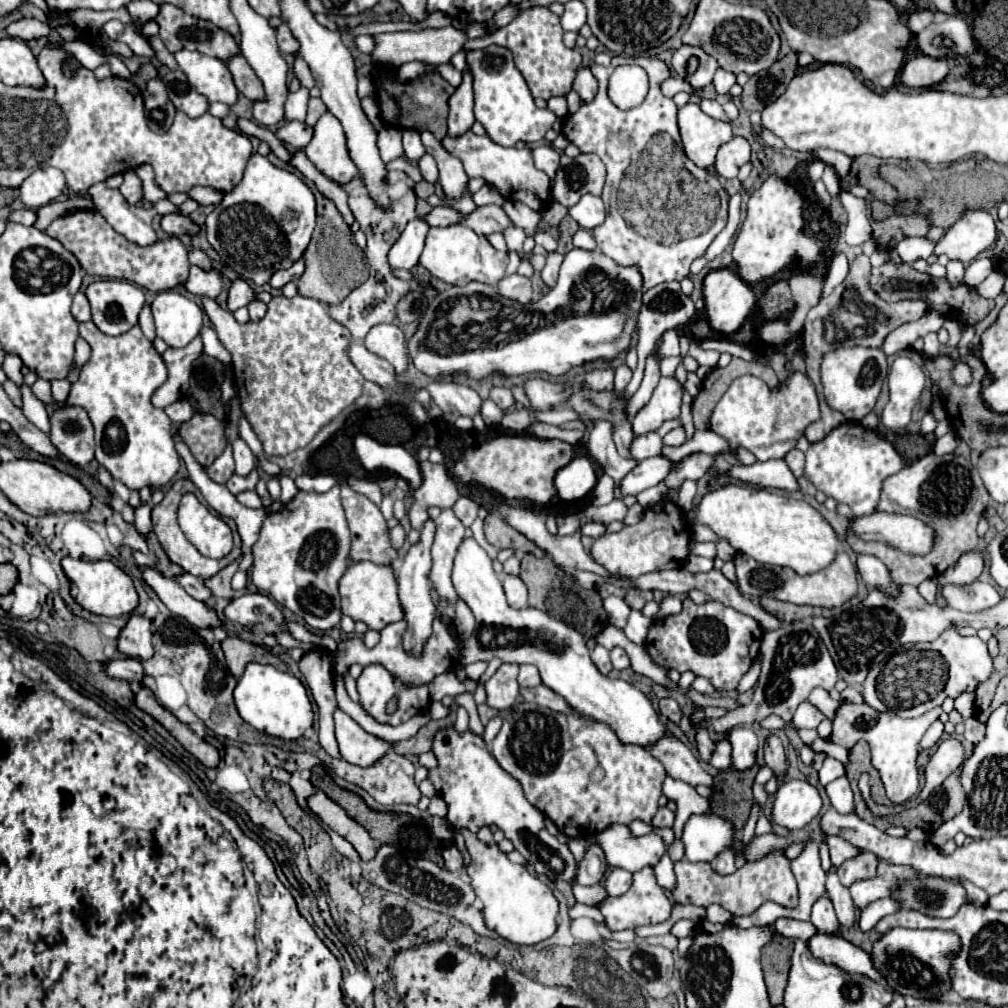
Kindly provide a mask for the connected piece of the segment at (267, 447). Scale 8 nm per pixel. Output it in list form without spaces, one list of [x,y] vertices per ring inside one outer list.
[[[302,295],[288,297],[274,297],[268,303],[268,313],[260,323],[254,323],[254,331],[246,331],[244,325],[236,323],[234,315],[224,309],[216,299],[200,297],[202,309],[210,317],[218,339],[226,345],[226,349],[232,353],[232,371],[234,371],[234,383],[238,387],[240,407],[246,413],[248,421],[252,423],[258,439],[264,445],[264,455],[286,455],[292,453],[312,441],[312,437],[318,433],[322,425],[332,421],[344,407],[354,403],[354,399],[362,393],[364,377],[360,371],[350,363],[344,347],[350,343],[350,331],[336,323],[324,303],[316,299],[308,299]]]

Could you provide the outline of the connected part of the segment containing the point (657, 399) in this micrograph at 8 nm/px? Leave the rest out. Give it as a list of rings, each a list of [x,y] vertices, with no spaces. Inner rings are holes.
[[[660,377],[652,399],[632,419],[634,435],[656,431],[664,421],[678,419],[682,407],[682,385],[676,377]]]

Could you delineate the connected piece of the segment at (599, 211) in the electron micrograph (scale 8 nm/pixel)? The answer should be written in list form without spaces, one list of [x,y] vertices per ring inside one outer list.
[[[584,195],[574,207],[568,209],[570,217],[584,229],[594,229],[604,221],[604,203],[596,195]]]

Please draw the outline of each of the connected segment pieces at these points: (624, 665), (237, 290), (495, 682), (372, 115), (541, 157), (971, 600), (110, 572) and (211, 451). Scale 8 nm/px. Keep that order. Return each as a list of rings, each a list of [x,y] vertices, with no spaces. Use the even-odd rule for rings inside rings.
[[[614,647],[610,651],[610,659],[612,659],[614,669],[628,669],[630,667],[630,659],[628,659],[628,655],[626,655],[626,651],[622,647]]]
[[[236,279],[232,281],[230,289],[228,289],[228,309],[236,311],[238,307],[248,305],[254,299],[254,289],[246,279]]]
[[[502,663],[500,669],[486,681],[486,695],[488,695],[490,707],[504,711],[514,705],[514,701],[520,693],[516,677],[518,677],[518,665]]]
[[[364,97],[364,99],[362,99],[362,109],[364,109],[368,121],[374,125],[374,129],[380,131],[380,129],[384,127],[384,123],[382,123],[382,119],[380,119],[380,111],[378,111],[376,103],[374,103],[370,97]]]
[[[540,145],[532,149],[532,157],[534,157],[534,165],[552,179],[552,175],[556,173],[556,163],[560,163],[560,153],[552,145]]]
[[[976,581],[968,587],[946,587],[944,597],[948,601],[948,607],[956,607],[960,611],[970,611],[970,613],[990,609],[1002,599],[992,585],[982,581]]]
[[[64,557],[62,567],[64,573],[70,577],[72,597],[90,613],[104,617],[120,617],[132,613],[138,607],[138,593],[134,589],[132,579],[112,561],[84,561],[84,559]]]
[[[196,413],[188,423],[180,425],[182,439],[188,443],[196,461],[204,467],[212,465],[214,459],[224,451],[228,443],[224,431],[224,421],[202,413]]]

